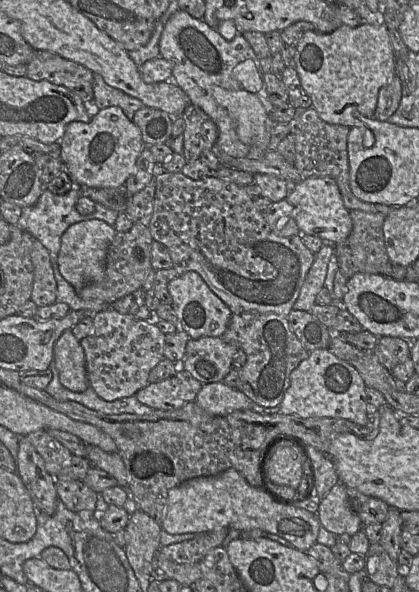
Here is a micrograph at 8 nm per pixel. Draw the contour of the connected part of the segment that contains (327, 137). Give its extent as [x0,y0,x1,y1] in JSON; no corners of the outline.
[292,108,393,216]

